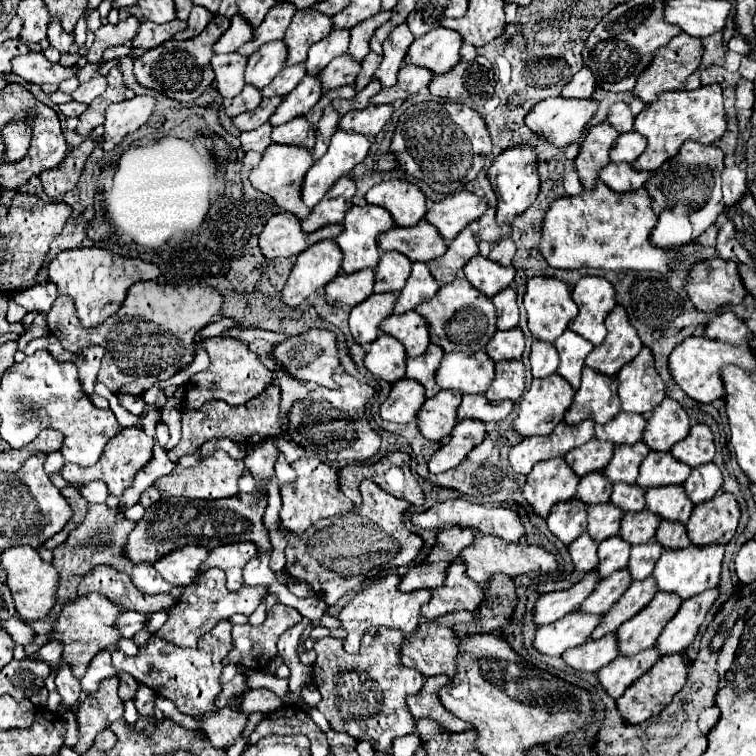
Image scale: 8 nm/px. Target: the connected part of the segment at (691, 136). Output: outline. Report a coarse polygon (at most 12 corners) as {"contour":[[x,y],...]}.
{"contour":[[722,88],[662,92],[636,116],[648,146],[630,166],[654,172],[686,140],[726,132]]}

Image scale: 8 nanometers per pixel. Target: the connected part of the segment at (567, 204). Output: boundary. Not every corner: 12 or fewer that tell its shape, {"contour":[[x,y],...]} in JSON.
{"contour":[[596,188],[550,204],[552,268],[654,270],[700,250],[648,242],[646,188]]}

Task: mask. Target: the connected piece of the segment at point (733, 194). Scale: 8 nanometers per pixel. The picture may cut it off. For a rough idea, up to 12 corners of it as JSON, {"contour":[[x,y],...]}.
{"contour":[[736,164],[722,172],[726,206],[746,190],[746,172]]}

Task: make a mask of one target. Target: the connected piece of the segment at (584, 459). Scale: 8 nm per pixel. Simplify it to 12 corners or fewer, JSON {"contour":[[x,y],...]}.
{"contour":[[592,438],[564,456],[578,476],[600,472],[614,446]]}

